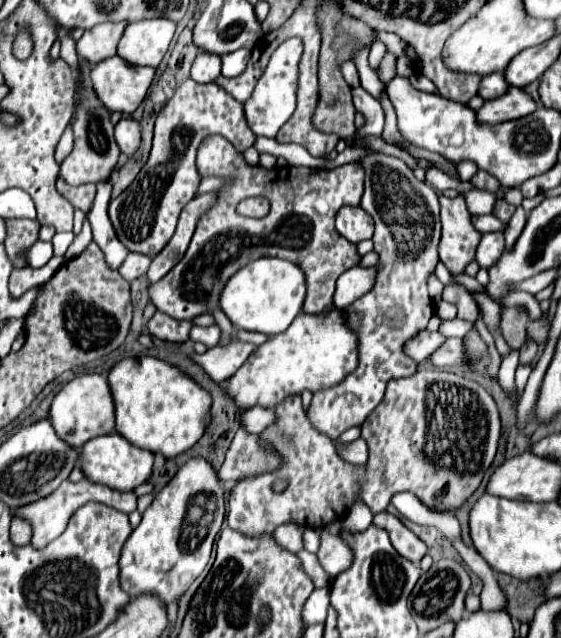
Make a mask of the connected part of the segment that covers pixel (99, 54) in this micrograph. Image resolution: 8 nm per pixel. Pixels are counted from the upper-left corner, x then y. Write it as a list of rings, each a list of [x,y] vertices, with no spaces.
[[[100,23],[86,29],[76,41],[76,53],[80,59],[96,65],[112,55],[116,55],[116,45],[124,33],[126,23]]]

